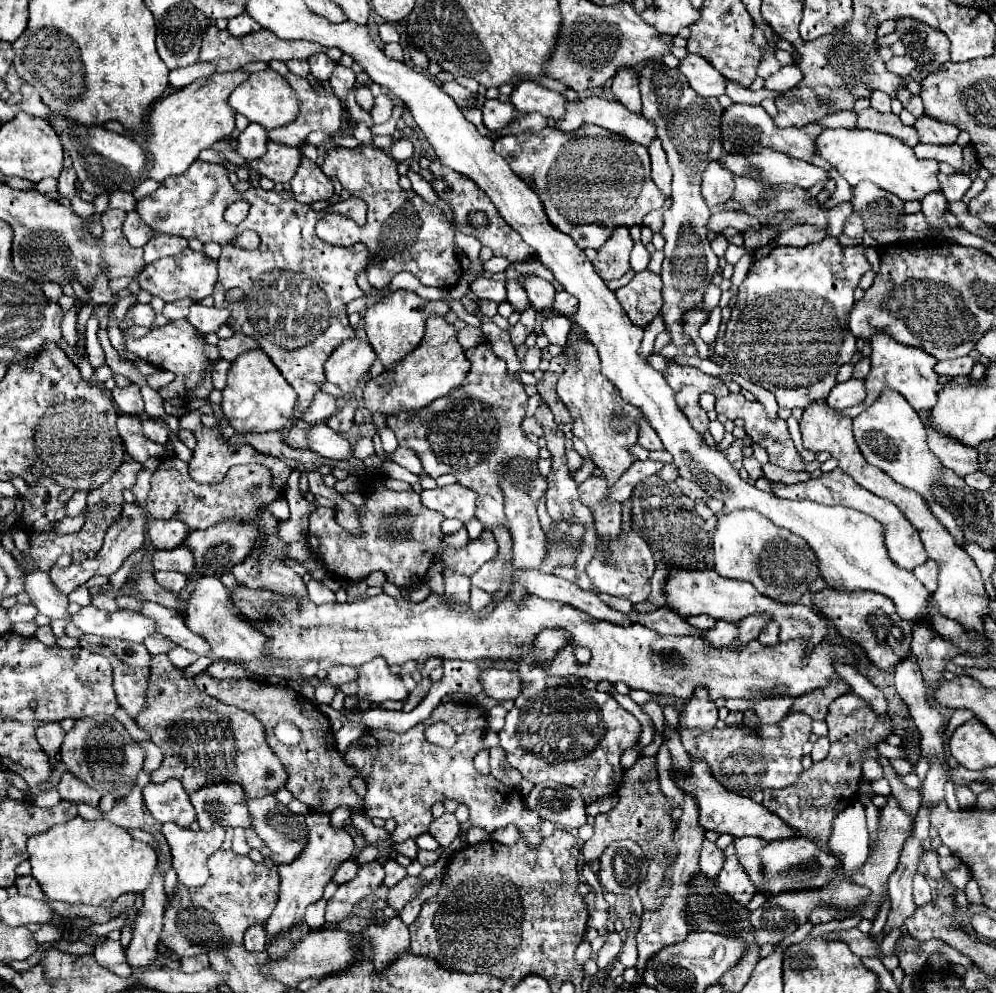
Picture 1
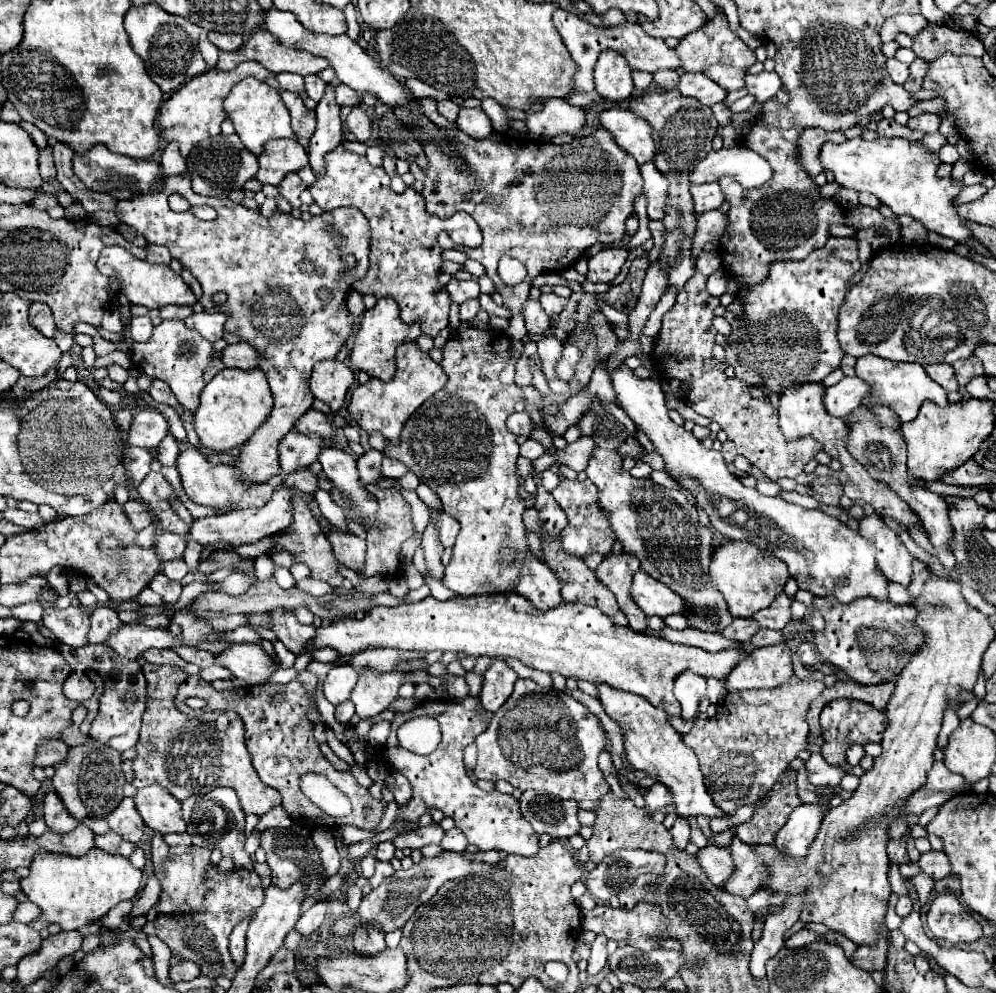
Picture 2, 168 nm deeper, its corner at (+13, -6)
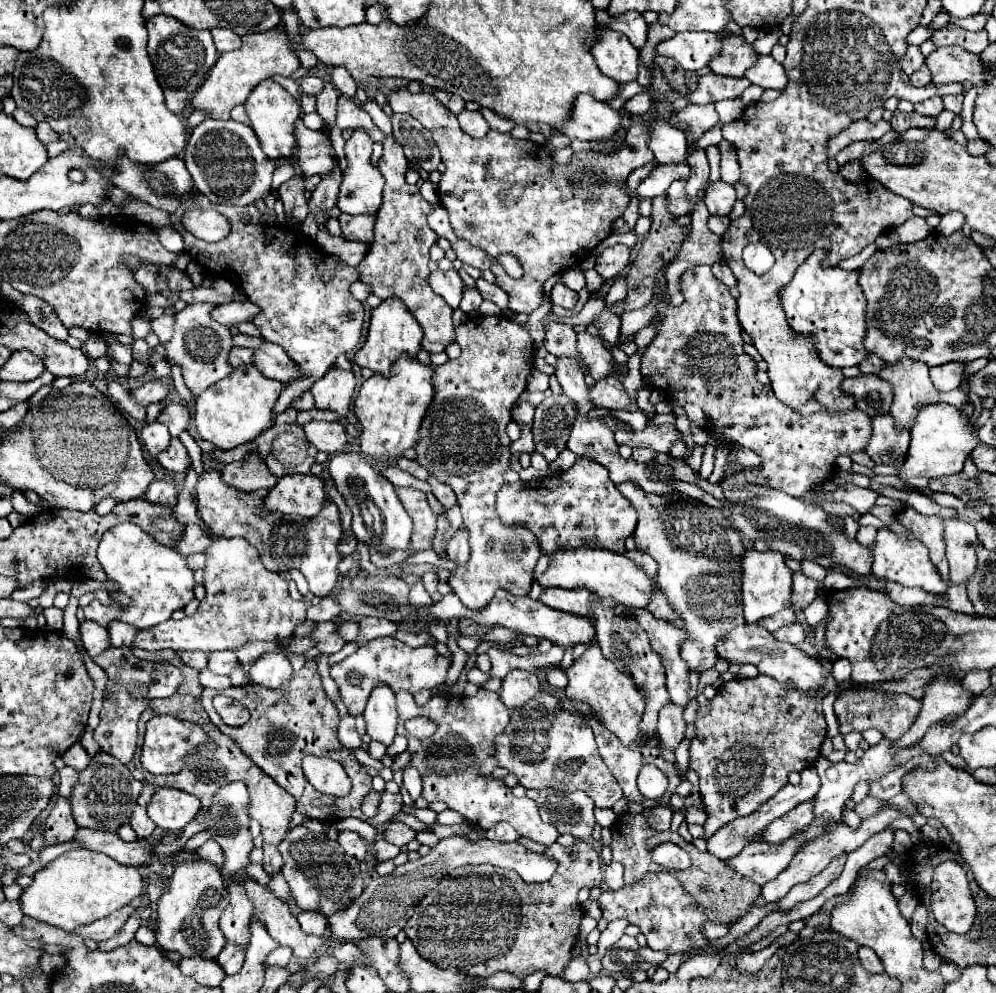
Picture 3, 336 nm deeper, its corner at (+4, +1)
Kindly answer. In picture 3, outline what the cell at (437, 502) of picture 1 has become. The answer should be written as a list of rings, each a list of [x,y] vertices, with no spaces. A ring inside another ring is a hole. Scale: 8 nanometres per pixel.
[[[465,528],[459,530],[459,534],[455,534],[449,540],[447,546],[447,558],[453,560],[457,566],[463,566],[469,560],[469,534]]]

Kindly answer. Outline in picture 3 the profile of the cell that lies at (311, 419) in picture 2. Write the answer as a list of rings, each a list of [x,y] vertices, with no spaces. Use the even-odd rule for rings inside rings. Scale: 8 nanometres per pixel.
[[[307,422],[303,424],[307,440],[319,450],[329,456],[347,452],[347,434],[341,422]]]

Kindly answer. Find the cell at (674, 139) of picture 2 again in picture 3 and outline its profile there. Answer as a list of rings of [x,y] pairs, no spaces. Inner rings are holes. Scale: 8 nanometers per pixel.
[[[691,104],[685,110],[679,110],[679,118],[683,118],[687,126],[691,126],[691,138],[695,140],[701,138],[701,134],[711,130],[713,126],[717,126],[719,122],[719,114],[713,104],[705,104],[705,106]]]

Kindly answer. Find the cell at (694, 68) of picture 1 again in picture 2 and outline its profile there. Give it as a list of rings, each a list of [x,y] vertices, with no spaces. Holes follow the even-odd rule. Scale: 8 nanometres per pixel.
[[[682,73],[678,91],[684,97],[694,97],[702,105],[714,105],[718,101],[726,99],[726,91],[722,91],[720,85],[716,85],[712,79],[708,79],[704,73]]]

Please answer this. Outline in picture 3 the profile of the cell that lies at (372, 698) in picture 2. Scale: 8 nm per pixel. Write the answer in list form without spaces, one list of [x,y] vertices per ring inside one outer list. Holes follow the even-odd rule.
[[[379,684],[379,688],[375,688],[369,696],[369,702],[367,702],[363,716],[367,722],[369,738],[377,740],[389,748],[393,744],[395,728],[399,722],[393,690],[389,686]]]

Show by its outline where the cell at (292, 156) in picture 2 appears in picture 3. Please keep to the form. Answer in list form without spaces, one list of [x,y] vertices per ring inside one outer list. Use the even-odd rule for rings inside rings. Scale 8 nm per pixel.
[[[303,120],[295,122],[295,134],[299,142],[299,150],[295,150],[295,166],[299,166],[305,176],[311,174],[331,174],[339,156],[335,154],[327,134],[323,130],[309,130]]]

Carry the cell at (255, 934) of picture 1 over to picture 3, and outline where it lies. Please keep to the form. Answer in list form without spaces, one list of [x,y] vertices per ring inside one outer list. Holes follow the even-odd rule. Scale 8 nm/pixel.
[[[227,942],[227,944],[223,946],[223,950],[219,952],[219,956],[217,956],[215,962],[223,968],[223,972],[225,972],[227,976],[233,976],[233,974],[237,974],[237,972],[241,970],[243,958],[245,958],[245,948],[239,950],[237,946],[231,946],[231,942]]]

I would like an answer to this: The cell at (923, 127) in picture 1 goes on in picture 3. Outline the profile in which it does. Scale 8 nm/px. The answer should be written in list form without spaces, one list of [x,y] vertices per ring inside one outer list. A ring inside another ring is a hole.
[[[937,96],[937,98],[929,98],[925,102],[919,102],[919,104],[915,104],[915,112],[923,114],[923,116],[937,116],[943,112],[943,100]]]

